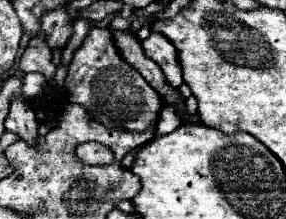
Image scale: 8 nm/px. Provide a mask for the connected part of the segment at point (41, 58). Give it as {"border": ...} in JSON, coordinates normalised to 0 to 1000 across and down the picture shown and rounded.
{"border":[[[150,142],[101,187],[101,215],[87,224],[87,242],[80,242],[80,260],[73,260],[73,297],[66,297],[59,324],[87,324],[87,333],[136,324],[136,333],[150,333],[171,370],[185,361],[192,297],[185,297],[185,279],[178,279],[178,224],[171,224],[171,205],[164,205],[164,187],[157,187],[157,151],[150,151]]]}

